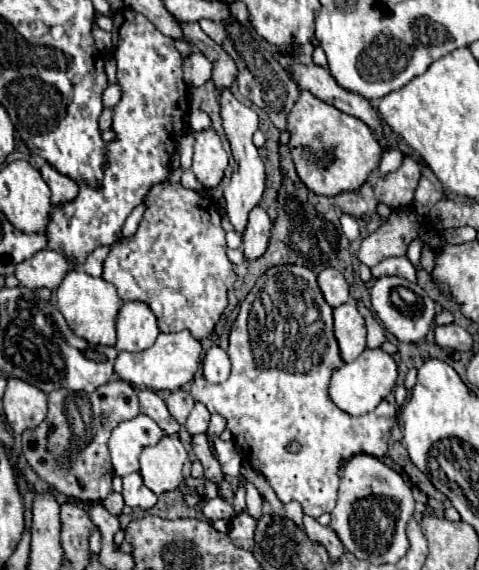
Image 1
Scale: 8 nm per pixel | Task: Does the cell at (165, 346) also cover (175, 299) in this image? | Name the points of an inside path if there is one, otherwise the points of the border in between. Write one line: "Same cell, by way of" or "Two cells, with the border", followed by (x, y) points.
Two cells, with the border (161, 333), (174, 333), (181, 332), (182, 330), (189, 330), (190, 334), (192, 334), (192, 336), (196, 340), (200, 341)

